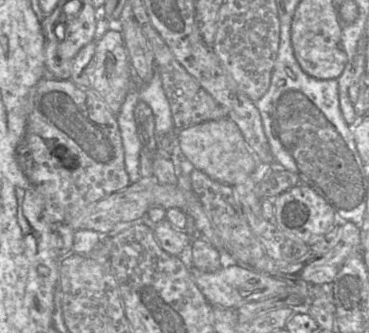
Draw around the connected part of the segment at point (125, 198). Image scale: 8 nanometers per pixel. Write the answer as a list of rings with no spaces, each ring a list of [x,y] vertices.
[[[140,178],[137,182],[131,183],[128,187],[115,192],[108,197],[91,204],[82,210],[77,216],[73,217],[68,225],[74,230],[93,230],[102,235],[110,232],[119,223],[130,222],[140,219],[147,214],[151,207],[162,207],[165,210],[177,208],[190,216],[194,220],[198,234],[210,242],[219,252],[226,252],[223,242],[215,231],[205,209],[197,197],[191,191],[186,191],[176,186],[161,185],[156,178]]]

